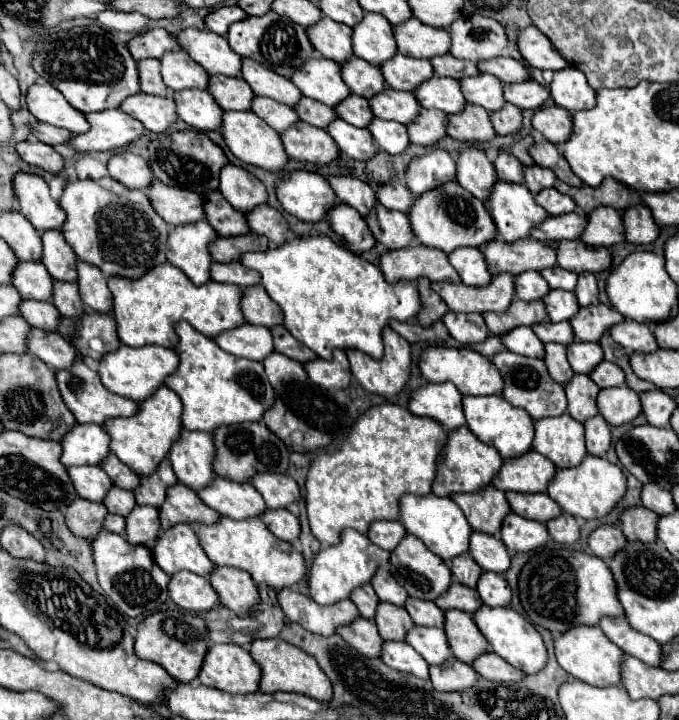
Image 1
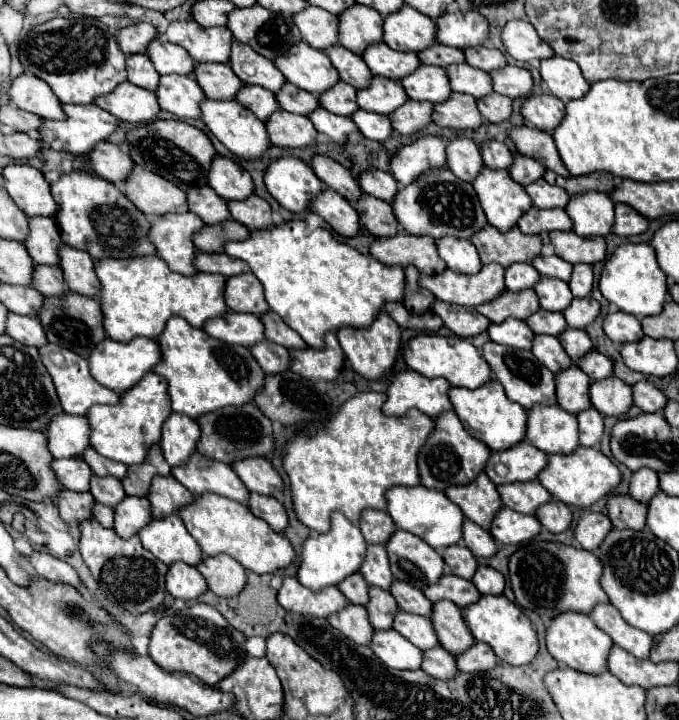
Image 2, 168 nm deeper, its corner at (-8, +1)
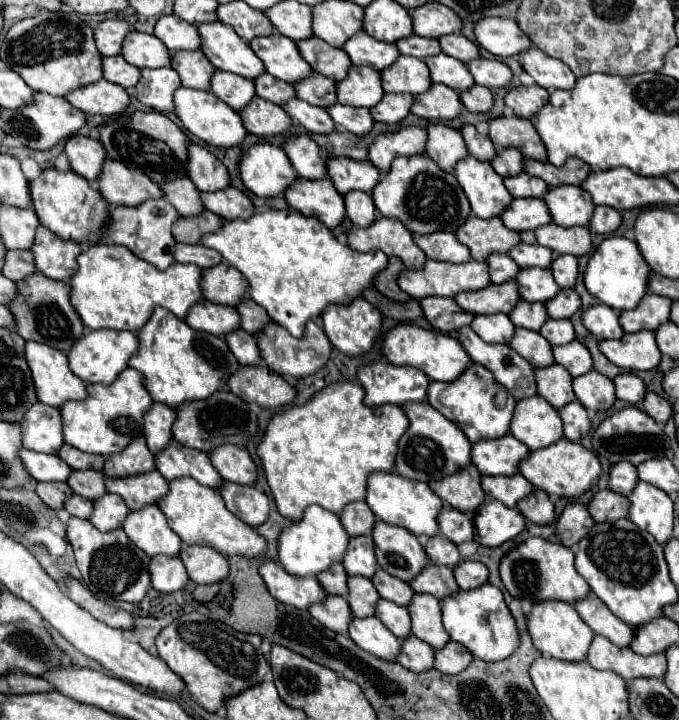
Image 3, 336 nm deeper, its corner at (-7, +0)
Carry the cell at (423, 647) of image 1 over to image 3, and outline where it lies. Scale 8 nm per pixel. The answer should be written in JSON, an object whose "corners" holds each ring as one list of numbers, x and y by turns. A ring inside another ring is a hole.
{"corners":[[381,600,377,604,375,616,397,636,397,638,409,638,411,636,411,616,407,614,407,608,397,606,389,600]]}

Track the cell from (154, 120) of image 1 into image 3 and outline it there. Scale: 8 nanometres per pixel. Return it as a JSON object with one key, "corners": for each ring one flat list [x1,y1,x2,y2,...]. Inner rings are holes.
{"corners":[[107,80,73,90,65,98,75,108,85,110,87,114,101,114,101,116,123,114,131,104,129,92,123,86,115,86]]}

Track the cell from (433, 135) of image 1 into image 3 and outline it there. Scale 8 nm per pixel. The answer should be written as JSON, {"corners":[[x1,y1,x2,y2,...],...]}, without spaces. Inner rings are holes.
{"corners":[[385,94,383,100,371,108,371,116,375,122,395,126,409,116,413,100,415,98,411,94]]}

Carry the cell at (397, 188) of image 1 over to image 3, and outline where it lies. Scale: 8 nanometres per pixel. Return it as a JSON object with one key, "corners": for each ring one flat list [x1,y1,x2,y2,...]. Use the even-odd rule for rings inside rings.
{"corners":[[331,158,327,162,327,172,337,192,343,196,351,190,371,192,375,188,375,182,381,178,381,172,369,160,355,162,351,158]]}

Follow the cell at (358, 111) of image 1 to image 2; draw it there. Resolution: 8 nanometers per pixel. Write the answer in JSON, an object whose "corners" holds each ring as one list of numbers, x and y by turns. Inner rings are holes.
{"corners":[[338,81,334,87,330,87,326,93,318,95,320,107,324,107,330,113,350,117,354,113,356,105,356,89,344,81]]}

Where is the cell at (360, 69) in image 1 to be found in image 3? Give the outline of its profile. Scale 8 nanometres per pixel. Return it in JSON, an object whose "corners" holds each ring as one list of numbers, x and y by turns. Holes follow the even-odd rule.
{"corners":[[315,36,297,46,299,46,299,52,303,54,303,58,313,66,315,72,319,72,335,82,341,82,343,78,347,78,351,60,347,58,345,50,333,48]]}

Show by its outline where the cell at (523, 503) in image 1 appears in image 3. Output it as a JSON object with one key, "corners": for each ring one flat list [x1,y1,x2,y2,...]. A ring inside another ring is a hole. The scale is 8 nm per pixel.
{"corners":[[515,474,515,478,503,478,503,476,483,476,481,486,485,490,485,496,491,500,499,500,509,508,515,508,519,500,527,498,535,488,527,478,521,474]]}

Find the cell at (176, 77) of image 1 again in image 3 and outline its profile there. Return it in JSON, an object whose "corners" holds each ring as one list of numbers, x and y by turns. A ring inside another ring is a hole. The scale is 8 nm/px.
{"corners":[[129,32,123,42,123,58,137,68,163,68,171,66,171,52,163,42,159,42,153,34]]}

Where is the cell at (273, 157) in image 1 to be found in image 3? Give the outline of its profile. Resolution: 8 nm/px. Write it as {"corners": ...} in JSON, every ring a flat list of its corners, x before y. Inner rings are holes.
{"corners":[[181,86,175,92,175,114,181,118,183,126,191,134,195,134,203,142,219,146,219,148,239,146,239,144,243,144,243,140,247,136,247,128,243,126,239,112,231,110,231,106,227,106,223,100,215,98,215,94,211,94,211,92,201,92,201,90]]}

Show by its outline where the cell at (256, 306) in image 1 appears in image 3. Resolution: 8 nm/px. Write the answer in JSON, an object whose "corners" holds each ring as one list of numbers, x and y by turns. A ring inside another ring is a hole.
{"corners":[[227,264,203,270,201,286,205,300,211,300,215,304,237,306,247,298,247,282,243,282,243,274]]}

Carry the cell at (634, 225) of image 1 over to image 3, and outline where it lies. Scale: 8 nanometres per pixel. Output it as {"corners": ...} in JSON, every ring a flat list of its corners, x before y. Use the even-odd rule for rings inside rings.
{"corners":[[597,206,593,220,591,220,591,230,597,234,611,234,621,226,621,212,617,212,615,208,609,206]]}

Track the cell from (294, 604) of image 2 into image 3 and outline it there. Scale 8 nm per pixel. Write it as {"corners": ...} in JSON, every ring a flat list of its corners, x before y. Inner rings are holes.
{"corners":[[265,560,259,572,271,596,283,604,307,610,315,602,323,602,327,598,327,592,323,590,323,586,319,586,317,578,295,578,273,560]]}

